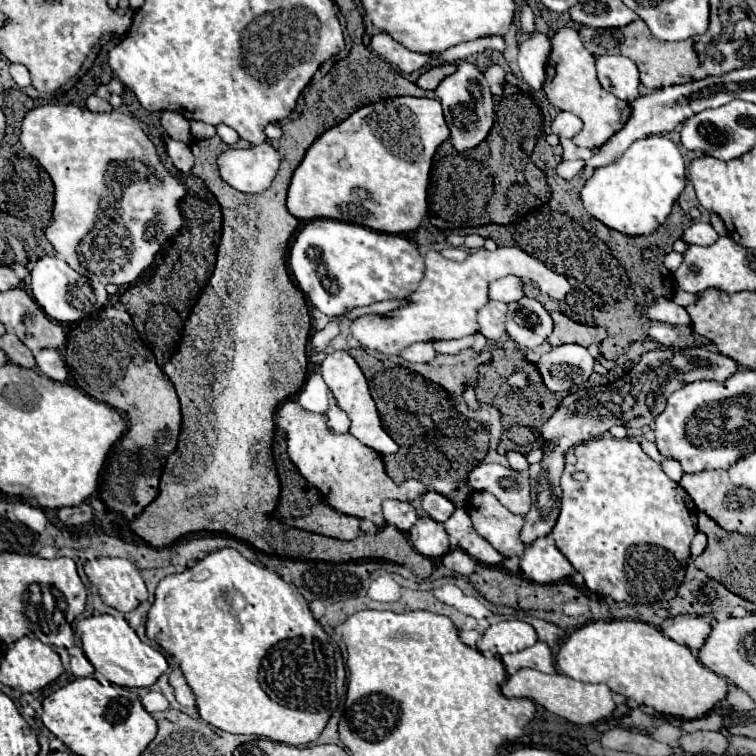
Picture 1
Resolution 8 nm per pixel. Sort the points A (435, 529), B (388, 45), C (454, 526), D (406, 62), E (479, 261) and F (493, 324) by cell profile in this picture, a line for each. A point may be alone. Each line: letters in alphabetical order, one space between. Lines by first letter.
A
B D
C
E
F

